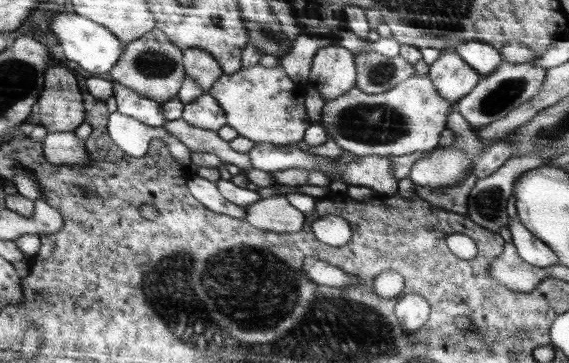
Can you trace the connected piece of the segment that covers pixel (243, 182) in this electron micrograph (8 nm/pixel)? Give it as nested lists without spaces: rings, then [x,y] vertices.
[[[181,118],[166,121],[163,128],[167,129],[167,132],[171,136],[175,136],[183,145],[189,147],[192,152],[215,154],[224,164],[232,163],[236,165],[241,169],[241,173],[235,177],[233,176],[230,179],[231,183],[241,188],[248,187],[250,182],[247,179],[247,172],[253,168],[249,155],[241,154],[231,149],[229,143],[223,141],[217,132],[193,127],[189,123],[185,123]]]

